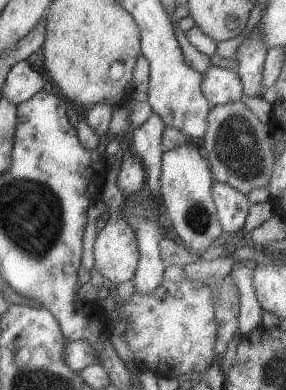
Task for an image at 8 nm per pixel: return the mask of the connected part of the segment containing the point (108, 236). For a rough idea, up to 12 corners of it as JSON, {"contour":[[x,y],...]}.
{"contour":[[111,178],[100,199],[109,220],[95,240],[94,267],[114,285],[134,278],[136,231],[126,195]]}

